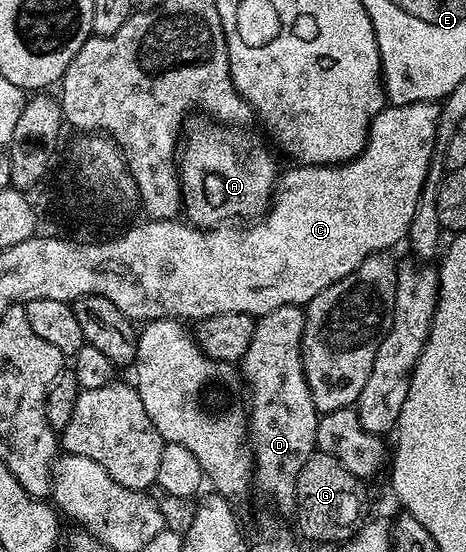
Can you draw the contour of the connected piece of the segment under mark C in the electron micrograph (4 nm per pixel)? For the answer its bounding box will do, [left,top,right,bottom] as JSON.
[192,103,440,322]

